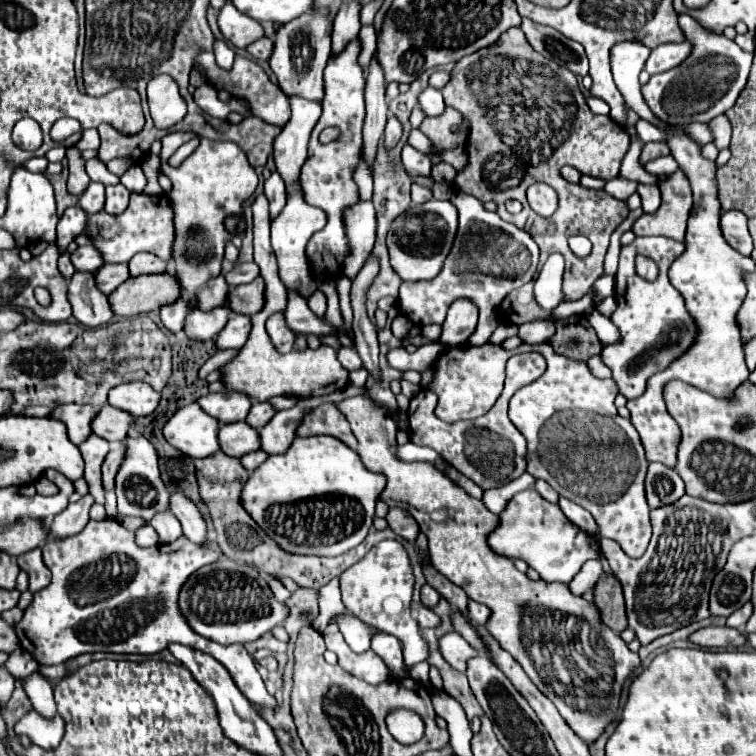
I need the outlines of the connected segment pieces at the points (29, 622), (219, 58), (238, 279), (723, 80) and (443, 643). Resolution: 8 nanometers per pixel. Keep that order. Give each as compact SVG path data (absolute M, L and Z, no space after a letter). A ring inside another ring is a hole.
M102 519L102 521L88 521L88 525L74 537L66 537L62 541L48 541L42 547L42 559L44 565L52 571L52 581L48 587L34 593L32 605L24 611L24 617L14 625L18 641L28 643L28 651L34 659L40 659L40 665L62 665L68 659L82 655L82 653L94 653L94 651L108 651L108 653L142 653L142 655L154 655L170 641L194 647L202 653L212 655L216 661L220 661L242 695L258 707L272 709L274 697L268 695L264 681L256 669L254 659L244 649L244 645L220 645L214 643L198 633L194 633L186 621L182 621L182 615L178 613L178 589L182 587L182 581L190 577L196 569L204 567L206 563L212 563L220 557L220 549L214 541L200 547L190 543L186 537L180 537L172 545L154 545L154 547L138 547L134 543L134 537L128 529L124 529L116 519Z
M216 41L214 43L214 55L216 55L216 65L222 69L232 69L234 65L234 51L224 43L224 41Z
M236 263L228 269L224 269L224 279L226 279L228 287L250 283L256 277L258 277L258 267L254 263Z
M678 15L678 25L686 37L686 41L692 43L692 53L688 55L688 59L666 71L660 75L650 77L650 81L646 85L642 85L642 95L646 105L650 107L650 111L660 119L660 121L678 121L682 125L696 121L708 123L714 117L726 113L738 99L740 91L746 85L748 73L750 73L750 65L752 65L752 53L742 51L734 41L726 39L724 35L712 35L706 33L690 15ZM678 95L678 103L680 103L680 111L670 113L670 103L674 103L674 97ZM696 105L698 105L698 113L696 113Z
M454 631L442 635L440 641L438 641L438 645L440 645L442 657L444 657L454 669L458 669L458 671L464 671L466 659L478 655L478 653L474 653L474 649L470 649L470 645L466 645L466 641L462 641L462 637L460 637L458 633L454 633Z

